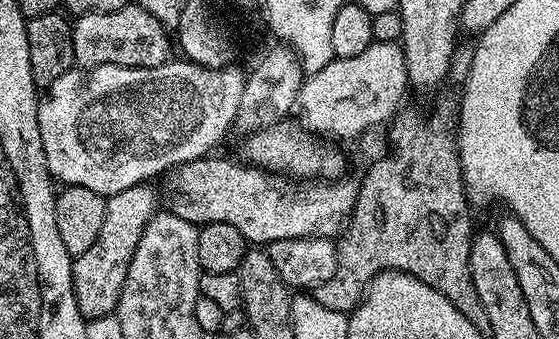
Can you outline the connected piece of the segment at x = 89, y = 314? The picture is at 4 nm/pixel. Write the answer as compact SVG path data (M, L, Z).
M149 182L130 186L105 201L103 227L99 229L99 238L85 253L79 254L73 261L73 289L75 302L86 321L112 316L117 311L117 303L123 291L124 278L135 254L144 228L159 211L159 192Z

